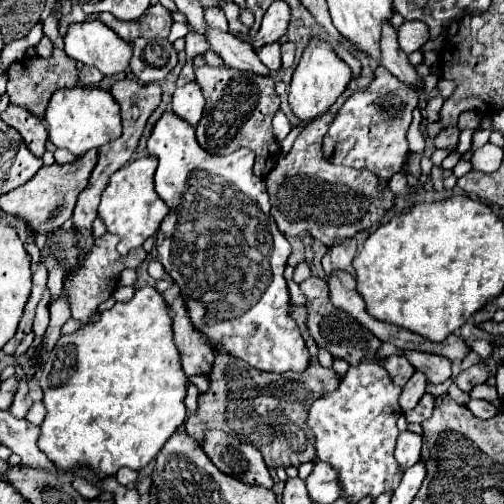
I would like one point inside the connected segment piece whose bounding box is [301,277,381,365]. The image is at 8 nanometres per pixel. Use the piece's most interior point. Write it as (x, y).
(344, 337)

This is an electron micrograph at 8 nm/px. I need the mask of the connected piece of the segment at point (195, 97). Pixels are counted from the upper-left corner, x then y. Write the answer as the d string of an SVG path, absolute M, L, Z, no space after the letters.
M187 83L183 87L177 87L173 93L171 111L195 127L203 115L203 93L201 93L199 85Z

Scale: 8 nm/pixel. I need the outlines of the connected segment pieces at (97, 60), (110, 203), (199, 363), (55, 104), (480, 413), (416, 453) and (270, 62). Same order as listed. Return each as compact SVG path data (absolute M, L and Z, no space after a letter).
M99 19L85 23L71 23L63 37L63 51L67 57L81 61L83 65L97 67L105 75L115 75L127 69L131 57L131 45L121 41Z
M143 157L127 163L119 171L115 171L109 179L109 185L105 187L99 203L99 217L107 225L107 231L113 235L119 235L119 253L127 255L131 249L141 247L157 229L159 223L169 213L169 207L157 197L153 187L153 175L157 169L155 157Z
M177 297L171 305L171 311L173 311L173 337L175 337L175 345L179 349L179 355L181 355L181 367L185 371L187 377L193 377L193 375L209 375L211 369L213 369L213 361L215 361L215 355L213 355L213 349L209 349L209 345L205 345L205 337L201 337L195 329L193 329L193 323L187 319L187 311L185 311L185 305L181 305L181 297Z
M73 87L57 89L45 111L45 123L49 131L49 141L55 147L69 149L73 155L81 157L89 149L99 149L101 145L117 139L121 135L121 115L119 105L113 95L97 87Z
M469 399L467 409L469 409L475 417L479 417L479 419L491 419L491 417L497 415L497 409L495 409L491 403L483 401L483 399Z
M405 431L397 439L397 449L395 449L395 459L401 465L401 471L407 471L421 459L421 437Z
M269 43L269 45L265 45L265 47L259 51L259 59L261 59L271 71L281 69L281 55L279 55L279 49L281 49L279 43Z

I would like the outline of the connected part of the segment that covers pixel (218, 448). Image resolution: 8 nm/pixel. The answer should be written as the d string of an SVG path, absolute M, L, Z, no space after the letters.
M219 429L205 431L201 445L213 465L217 465L217 469L221 469L223 473L237 477L249 485L271 489L273 479L269 475L269 469L261 453L253 445L243 443L235 435L227 435Z

